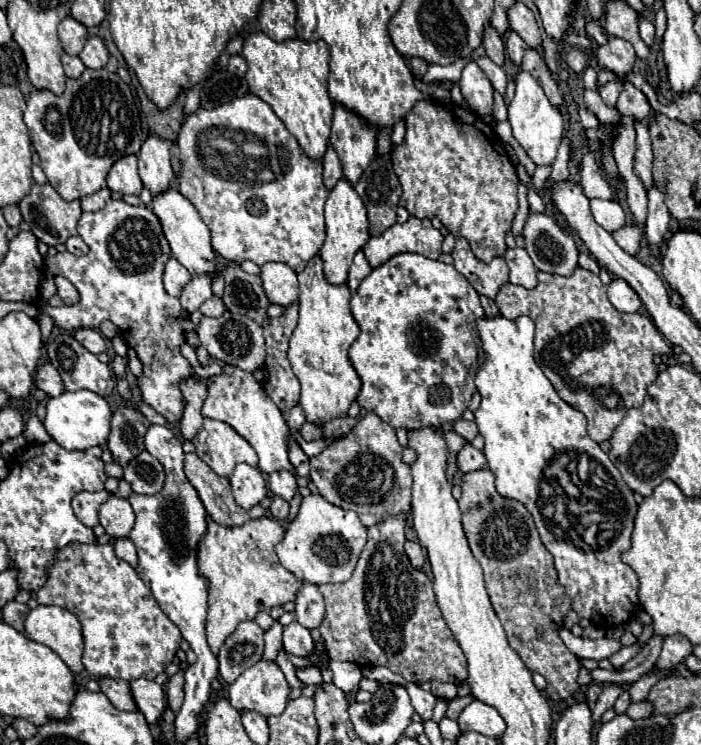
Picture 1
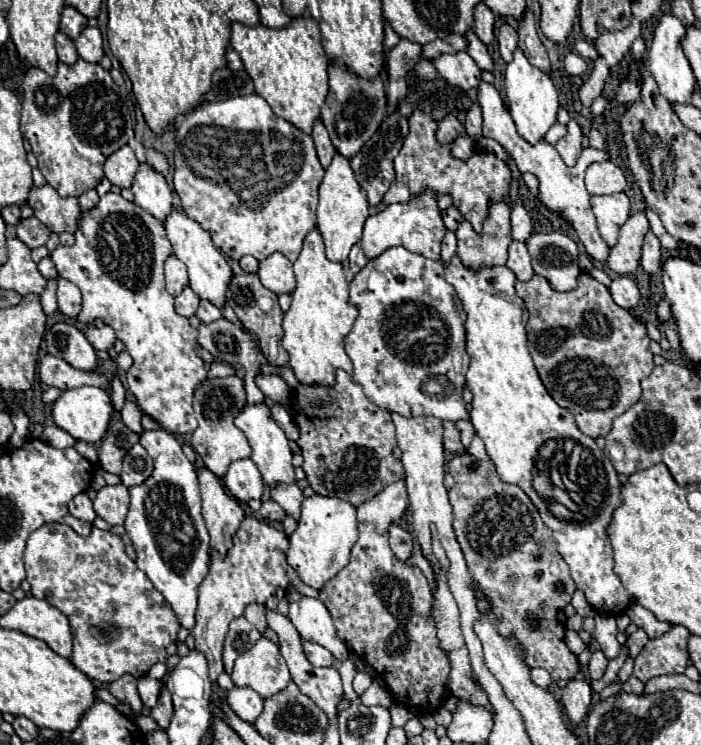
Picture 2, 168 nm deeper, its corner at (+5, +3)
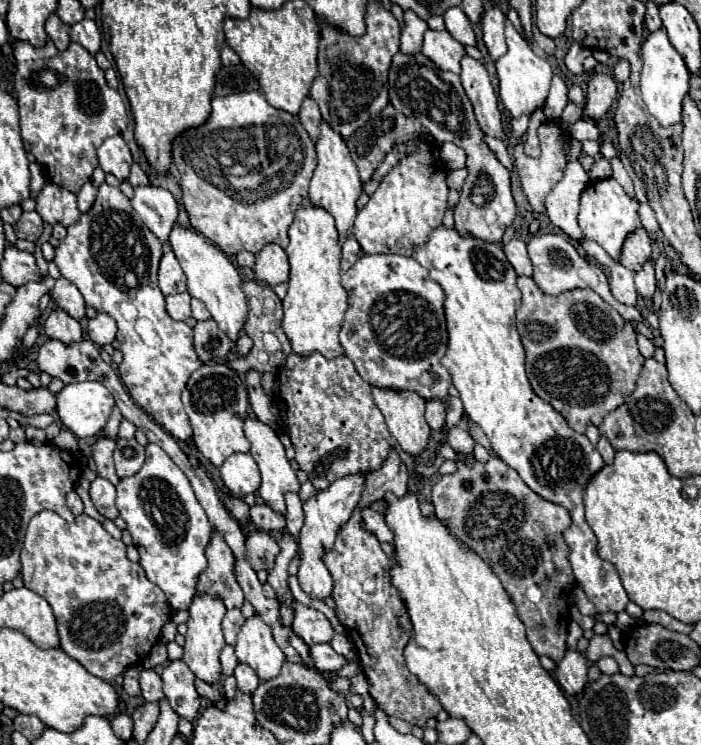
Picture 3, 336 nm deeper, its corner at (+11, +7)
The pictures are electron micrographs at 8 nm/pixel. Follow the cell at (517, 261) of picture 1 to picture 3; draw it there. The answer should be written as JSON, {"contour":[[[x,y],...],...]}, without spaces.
{"contour":[[[512,239],[510,243],[504,245],[504,253],[510,261],[510,265],[514,267],[514,271],[518,275],[532,275],[532,263],[528,259],[528,253],[526,253],[526,243],[520,241],[520,239]]]}

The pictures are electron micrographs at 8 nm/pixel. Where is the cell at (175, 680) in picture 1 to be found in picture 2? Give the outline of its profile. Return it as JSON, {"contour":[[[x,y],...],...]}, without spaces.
{"contour":[[[166,687],[160,693],[158,705],[150,711],[150,717],[158,723],[160,729],[166,729],[170,725],[170,719],[172,719],[172,697],[170,697],[170,693],[168,693]]]}

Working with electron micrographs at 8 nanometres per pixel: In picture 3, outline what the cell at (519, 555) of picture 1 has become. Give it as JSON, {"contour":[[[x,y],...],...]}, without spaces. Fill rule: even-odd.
{"contour":[[[468,453],[456,459],[456,473],[438,479],[432,487],[430,501],[434,503],[436,517],[446,521],[448,531],[480,555],[492,573],[500,577],[516,605],[520,621],[526,625],[526,637],[534,653],[560,663],[566,653],[566,631],[570,623],[568,597],[576,587],[568,563],[568,545],[562,537],[562,531],[570,525],[568,511],[538,497],[502,459],[492,455],[482,463]],[[530,585],[542,591],[540,603],[528,599]]]}

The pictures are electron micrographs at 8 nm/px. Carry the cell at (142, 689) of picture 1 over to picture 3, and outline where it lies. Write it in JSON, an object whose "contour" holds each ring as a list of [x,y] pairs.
{"contour":[[[144,669],[140,673],[140,689],[142,689],[142,697],[146,701],[160,701],[164,699],[164,693],[162,693],[162,679],[156,671],[152,669]]]}

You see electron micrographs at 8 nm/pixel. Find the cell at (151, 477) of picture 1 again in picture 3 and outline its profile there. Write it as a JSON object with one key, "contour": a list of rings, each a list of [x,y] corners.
{"contour":[[[118,439],[114,461],[116,461],[116,473],[120,479],[132,477],[144,465],[144,447],[136,439]]]}

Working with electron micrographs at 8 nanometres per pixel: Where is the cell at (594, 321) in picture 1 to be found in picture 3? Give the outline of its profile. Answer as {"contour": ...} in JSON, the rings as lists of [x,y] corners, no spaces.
{"contour":[[[524,275],[518,277],[516,285],[522,291],[522,305],[516,311],[516,327],[526,349],[526,375],[534,393],[550,403],[558,413],[562,413],[574,431],[584,433],[588,425],[598,427],[602,419],[610,411],[620,407],[634,391],[636,379],[644,365],[644,357],[638,351],[636,331],[632,323],[622,319],[620,313],[592,289],[572,289],[552,297],[542,293],[532,277]]]}

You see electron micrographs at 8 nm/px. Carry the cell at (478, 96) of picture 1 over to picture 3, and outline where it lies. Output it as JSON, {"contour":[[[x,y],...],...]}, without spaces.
{"contour":[[[426,31],[424,33],[424,49],[422,53],[434,61],[440,71],[460,73],[460,61],[466,57],[464,47],[448,33],[448,31]]]}

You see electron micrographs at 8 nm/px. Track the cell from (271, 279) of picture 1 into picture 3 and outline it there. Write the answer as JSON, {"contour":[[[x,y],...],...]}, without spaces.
{"contour":[[[266,245],[256,255],[254,273],[260,281],[274,287],[288,281],[288,257],[280,245]]]}

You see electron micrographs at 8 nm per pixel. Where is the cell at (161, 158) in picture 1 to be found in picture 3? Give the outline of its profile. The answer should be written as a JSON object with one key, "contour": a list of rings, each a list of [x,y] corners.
{"contour":[[[138,185],[134,187],[132,207],[148,225],[148,229],[162,243],[168,243],[170,229],[178,219],[178,203],[172,193],[154,185]]]}

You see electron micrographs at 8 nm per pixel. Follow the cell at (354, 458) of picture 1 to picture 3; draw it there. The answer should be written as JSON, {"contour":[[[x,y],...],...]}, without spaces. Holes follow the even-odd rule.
{"contour":[[[292,353],[278,373],[278,383],[278,407],[296,451],[296,463],[316,489],[326,489],[348,473],[380,469],[384,457],[388,457],[390,431],[372,401],[370,385],[356,373],[346,355],[324,359],[320,353],[308,357]],[[294,413],[298,415],[294,417]]]}

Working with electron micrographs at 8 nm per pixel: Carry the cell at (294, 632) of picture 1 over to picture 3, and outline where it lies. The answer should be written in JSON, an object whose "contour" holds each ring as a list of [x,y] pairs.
{"contour":[[[310,645],[310,657],[312,665],[320,671],[336,671],[344,667],[344,659],[328,645]]]}

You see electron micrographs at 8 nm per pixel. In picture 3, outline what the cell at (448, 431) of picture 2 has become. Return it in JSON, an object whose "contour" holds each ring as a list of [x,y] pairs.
{"contour":[[[426,401],[426,421],[432,431],[444,431],[446,427],[446,407],[442,401]]]}

